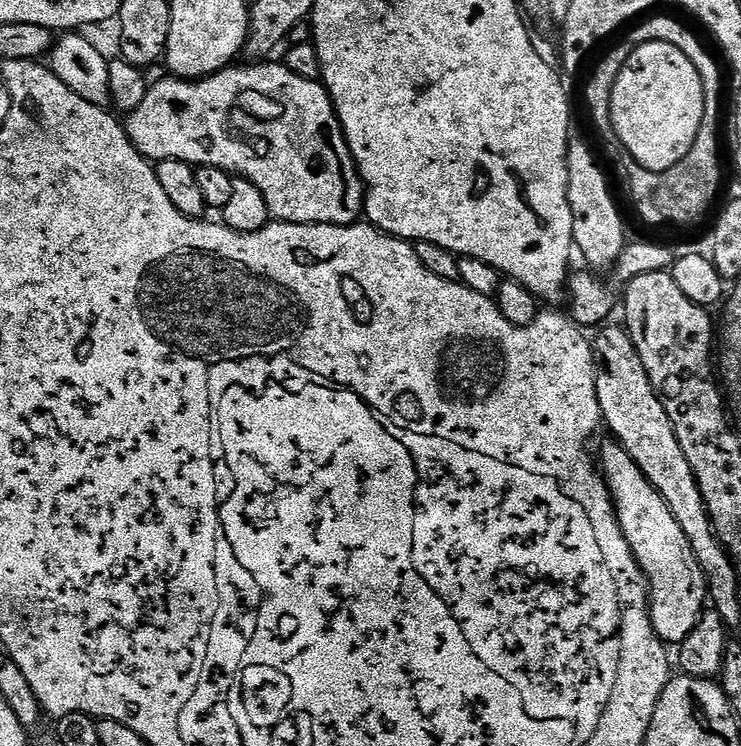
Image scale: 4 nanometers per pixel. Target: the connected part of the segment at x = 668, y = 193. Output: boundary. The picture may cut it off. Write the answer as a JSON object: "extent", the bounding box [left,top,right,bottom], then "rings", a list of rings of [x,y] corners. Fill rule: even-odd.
{"extent":[584,16,721,224],"rings":[[[660,16],[657,20],[645,19],[631,29],[630,39],[638,44],[645,44],[651,40],[667,40],[670,46],[678,46],[690,62],[698,70],[704,87],[704,126],[698,130],[698,138],[694,146],[682,158],[678,166],[665,172],[651,172],[646,170],[635,160],[629,152],[619,148],[620,139],[612,125],[610,102],[612,91],[609,88],[596,88],[596,84],[586,84],[584,100],[588,103],[588,112],[596,123],[598,131],[605,136],[604,140],[610,149],[615,150],[613,158],[620,163],[624,176],[628,179],[628,192],[640,211],[640,216],[648,224],[692,224],[700,220],[708,212],[708,207],[716,200],[716,191],[720,188],[720,64],[721,61],[711,56],[704,49],[704,44],[683,24],[672,16]]]}

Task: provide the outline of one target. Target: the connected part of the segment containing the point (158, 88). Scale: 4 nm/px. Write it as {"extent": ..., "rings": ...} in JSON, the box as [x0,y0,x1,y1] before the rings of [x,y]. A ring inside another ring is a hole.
{"extent":[126,62,364,224],"rings":[[[252,62],[249,68],[236,68],[229,66],[222,72],[216,72],[212,76],[205,76],[203,80],[190,81],[179,78],[167,78],[160,80],[149,87],[146,98],[138,110],[132,112],[126,120],[126,131],[132,139],[132,145],[139,150],[145,160],[149,162],[161,162],[163,160],[177,160],[202,168],[217,168],[231,174],[233,177],[249,180],[266,198],[268,215],[273,221],[286,224],[355,224],[361,219],[364,212],[364,181],[360,178],[360,171],[356,169],[356,160],[344,137],[344,128],[340,125],[340,117],[336,115],[336,107],[332,105],[332,97],[328,95],[327,88],[320,80],[307,80],[298,78],[283,62]]]}

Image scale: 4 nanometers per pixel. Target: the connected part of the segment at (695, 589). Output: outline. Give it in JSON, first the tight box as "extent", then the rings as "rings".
{"extent":[598,443,708,646],"rings":[[[607,443],[601,446],[600,456],[598,452],[598,471],[616,505],[616,521],[648,580],[650,622],[665,645],[678,646],[706,611],[708,587],[702,566],[698,566],[698,558],[694,558],[694,550],[690,550],[690,542],[686,542],[686,534],[682,534],[682,526],[670,514],[670,506],[666,506],[662,494],[650,486],[621,444]]]}

